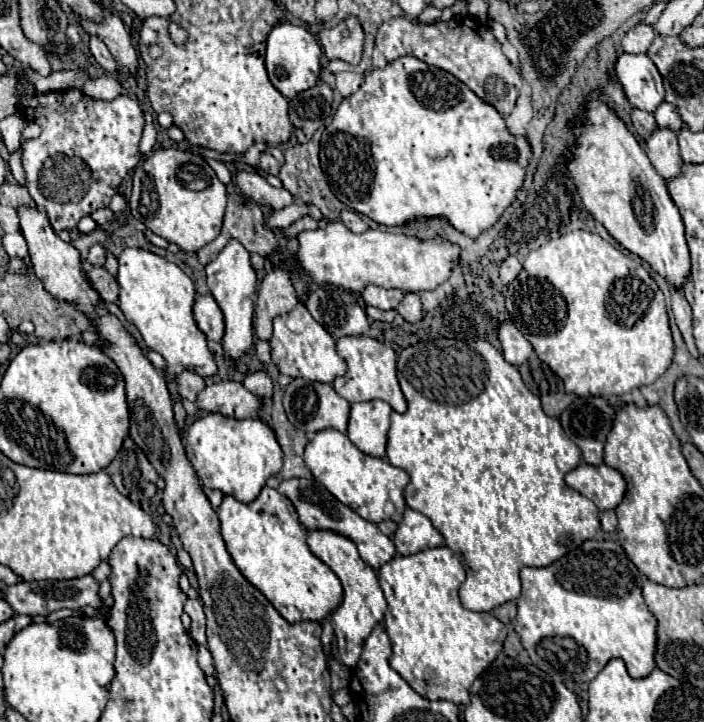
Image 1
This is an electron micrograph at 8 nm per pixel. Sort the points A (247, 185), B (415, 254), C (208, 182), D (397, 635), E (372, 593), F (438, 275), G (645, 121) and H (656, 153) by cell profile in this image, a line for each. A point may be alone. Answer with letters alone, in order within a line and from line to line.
A
B F
C
D
E
G
H

